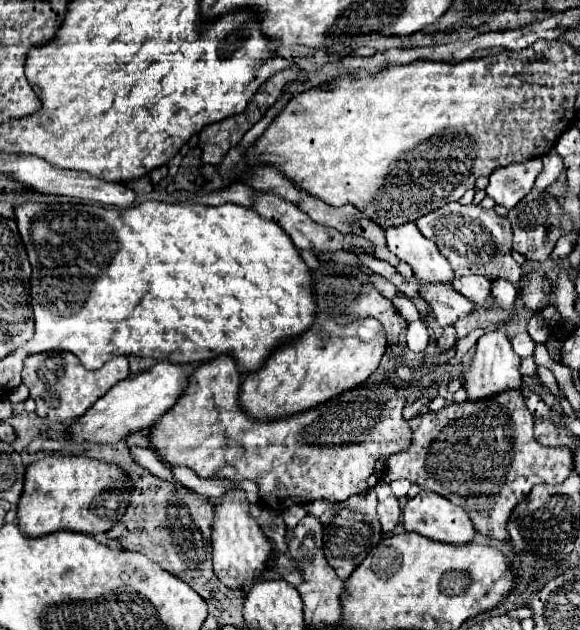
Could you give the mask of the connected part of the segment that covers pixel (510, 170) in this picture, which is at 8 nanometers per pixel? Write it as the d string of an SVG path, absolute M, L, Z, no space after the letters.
M530 159L526 163L512 163L492 171L486 195L492 197L498 205L512 209L522 197L534 187L534 179L542 171L542 159Z

